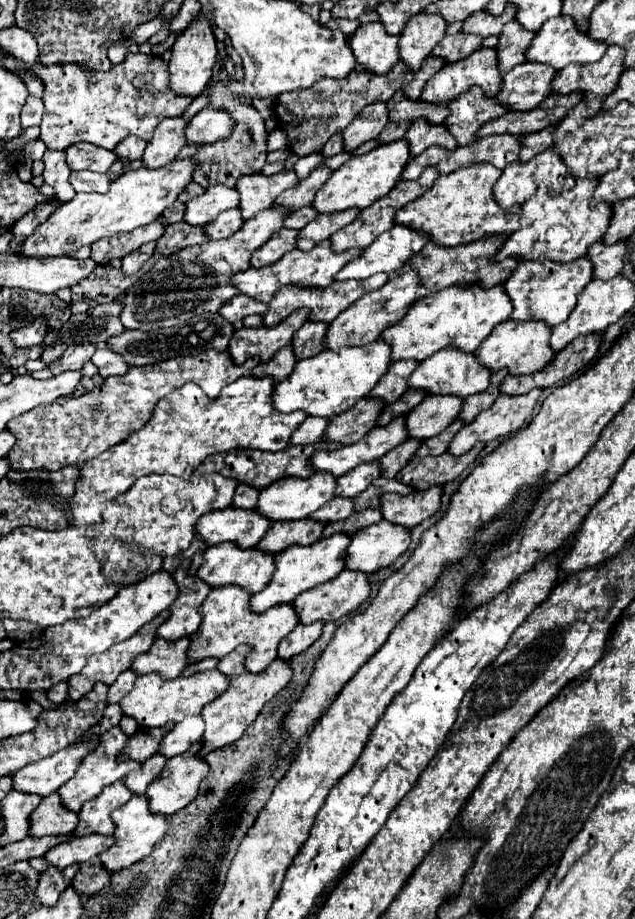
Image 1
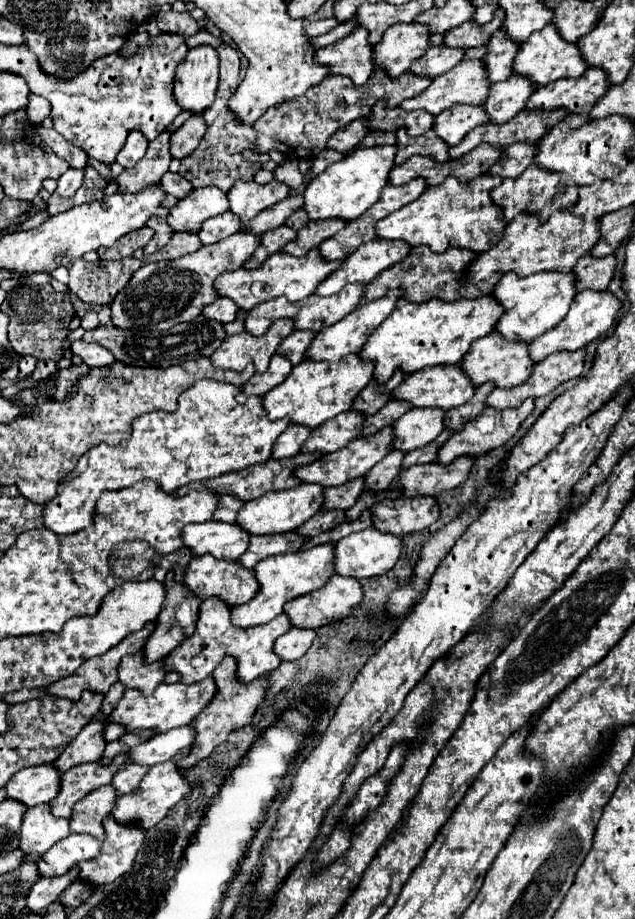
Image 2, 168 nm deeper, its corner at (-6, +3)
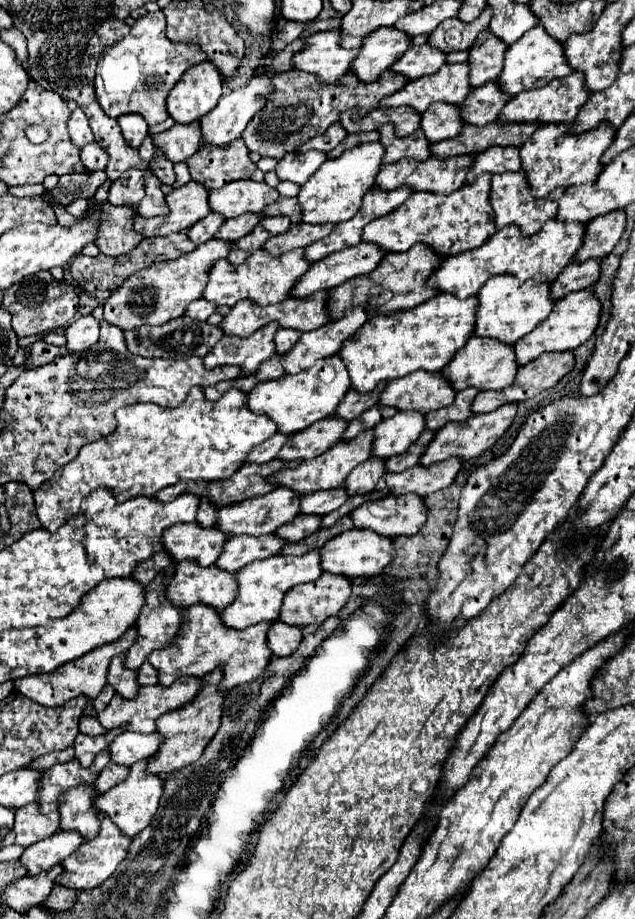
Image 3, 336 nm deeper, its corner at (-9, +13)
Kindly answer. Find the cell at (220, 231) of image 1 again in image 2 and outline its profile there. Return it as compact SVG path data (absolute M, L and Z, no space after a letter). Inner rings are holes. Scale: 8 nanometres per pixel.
M223 212L217 218L207 220L197 236L203 246L209 246L209 244L215 244L215 242L235 234L239 230L239 226L241 226L241 222L237 220L237 216L233 216L233 212Z

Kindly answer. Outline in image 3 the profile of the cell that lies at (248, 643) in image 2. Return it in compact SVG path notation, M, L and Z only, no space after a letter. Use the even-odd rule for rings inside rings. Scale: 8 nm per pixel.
M196 604L186 610L186 626L184 632L180 632L180 638L172 642L172 646L166 646L164 650L154 650L150 654L150 664L158 670L158 684L170 686L180 676L206 676L216 666L224 664L224 678L220 682L220 690L228 692L238 684L252 682L258 678L264 668L268 666L272 652L266 642L266 634L272 626L272 622L260 622L254 626L248 626L244 630L228 628L224 622L220 622L220 612L212 606Z

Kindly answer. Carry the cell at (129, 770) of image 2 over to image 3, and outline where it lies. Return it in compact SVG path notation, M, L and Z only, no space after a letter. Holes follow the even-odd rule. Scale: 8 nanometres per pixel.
M110 762L110 764L100 772L100 778L96 780L96 788L100 790L100 794L106 792L106 790L110 790L110 788L114 788L114 786L118 786L120 782L124 782L126 776L128 776L128 770L130 770L130 768L122 766L122 764Z

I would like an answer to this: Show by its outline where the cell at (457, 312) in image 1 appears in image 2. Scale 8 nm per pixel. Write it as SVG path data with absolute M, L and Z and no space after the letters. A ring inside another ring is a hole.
M489 296L475 300L461 298L455 302L429 300L425 304L397 302L397 308L387 316L387 320L383 320L383 324L375 328L359 356L375 362L373 380L377 380L377 384L385 384L395 370L413 374L427 366L459 364L477 338L483 338L495 330L495 322L501 314L503 308Z

